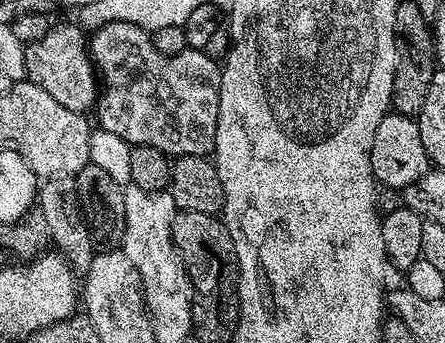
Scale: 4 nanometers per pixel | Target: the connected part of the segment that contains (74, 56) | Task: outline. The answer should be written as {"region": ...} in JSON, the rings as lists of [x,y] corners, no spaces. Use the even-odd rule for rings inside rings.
{"region":[[[80,24],[50,27],[42,38],[25,45],[25,76],[43,87],[51,99],[63,103],[67,111],[85,113],[96,106],[99,96],[99,74],[89,56],[87,33]]]}

